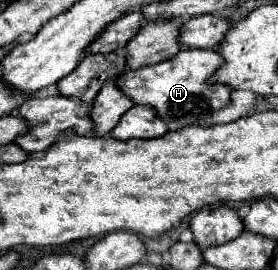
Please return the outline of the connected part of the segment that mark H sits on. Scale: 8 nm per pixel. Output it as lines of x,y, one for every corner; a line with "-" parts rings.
186,48
166,62
142,66
138,70
126,70
116,80
116,84
136,104
152,106
164,122
190,126
198,124
202,118
210,118
214,112
230,104
230,96
234,92
232,88
226,88
226,84
206,84
206,80
210,80
210,76
218,72
218,64
222,64
222,56
218,56
218,52

